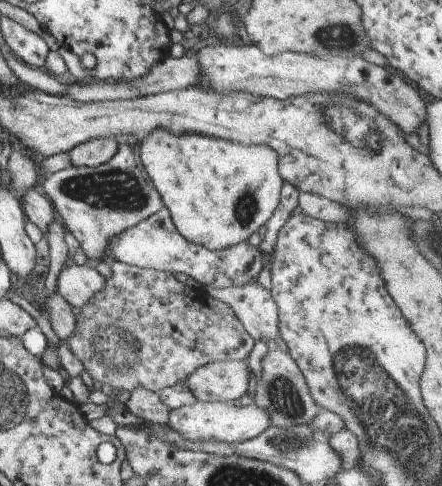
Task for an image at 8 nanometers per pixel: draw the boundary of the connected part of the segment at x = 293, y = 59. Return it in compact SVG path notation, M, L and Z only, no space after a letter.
M245 40L237 45L219 44L214 47L198 43L190 50L195 54L198 65L198 80L193 86L202 90L212 90L216 94L245 92L276 100L305 94L342 94L375 108L405 137L426 121L426 104L421 98L421 91L411 87L403 75L395 75L393 71L371 64L361 56L320 58L297 52L268 56Z

